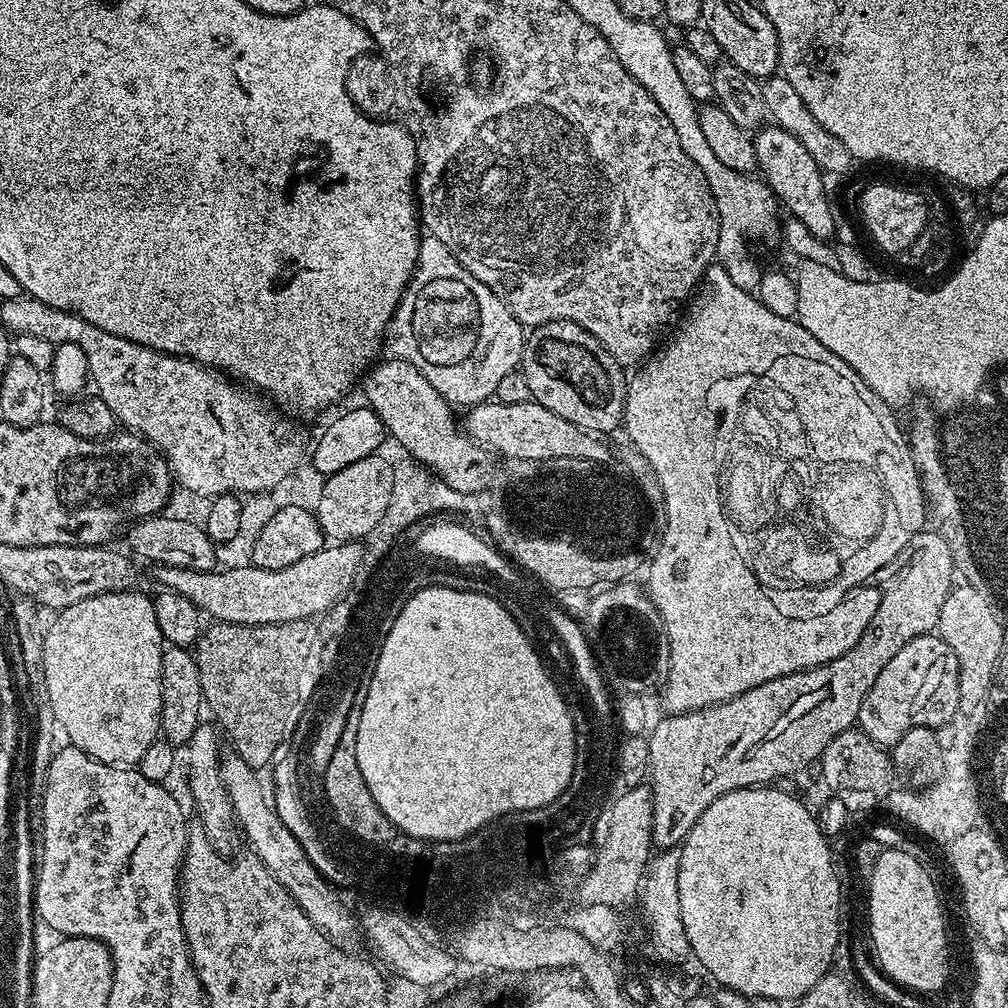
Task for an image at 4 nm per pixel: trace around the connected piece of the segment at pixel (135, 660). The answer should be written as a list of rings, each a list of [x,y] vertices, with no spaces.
[[[129,590],[127,592],[107,592],[98,594],[94,598],[82,598],[82,602],[74,602],[74,606],[61,608],[55,615],[56,621],[47,625],[44,637],[44,680],[46,690],[50,694],[50,706],[54,710],[59,731],[68,735],[67,743],[71,747],[82,750],[90,758],[103,764],[117,766],[136,766],[140,759],[149,750],[151,744],[161,735],[160,715],[162,714],[162,654],[166,641],[162,630],[158,630],[158,618],[154,618],[152,596]]]

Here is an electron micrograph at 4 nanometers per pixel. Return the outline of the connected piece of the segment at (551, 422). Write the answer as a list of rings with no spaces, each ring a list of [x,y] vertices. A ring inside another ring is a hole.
[[[485,402],[483,404],[473,404],[467,409],[468,412],[468,424],[466,423],[466,431],[477,444],[484,446],[487,445],[489,449],[497,456],[504,456],[506,460],[549,460],[550,458],[558,458],[559,460],[593,460],[596,464],[608,464],[610,458],[608,458],[608,450],[610,454],[610,448],[603,444],[599,435],[593,434],[585,430],[574,426],[574,422],[566,422],[566,418],[558,418],[558,414],[554,414],[554,410],[546,410],[546,406],[535,402],[529,402],[527,404],[520,405],[506,405],[499,402]]]

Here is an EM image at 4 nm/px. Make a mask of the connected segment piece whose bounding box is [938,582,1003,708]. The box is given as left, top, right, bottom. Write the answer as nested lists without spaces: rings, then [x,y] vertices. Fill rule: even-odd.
[[[971,582],[957,583],[948,593],[946,602],[942,602],[942,614],[938,635],[947,644],[960,647],[961,664],[958,674],[964,680],[964,692],[960,695],[960,703],[972,708],[980,703],[984,688],[988,686],[988,676],[991,675],[992,665],[995,664],[996,654],[1000,649],[1003,628],[1000,627],[1000,617],[982,594],[974,591]],[[976,646],[976,648],[974,648]]]

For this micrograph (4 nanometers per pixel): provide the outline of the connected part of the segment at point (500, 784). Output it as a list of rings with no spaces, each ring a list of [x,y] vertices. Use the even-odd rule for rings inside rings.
[[[431,584],[426,588],[419,588],[417,592],[409,597],[408,601],[402,606],[401,612],[394,618],[394,622],[390,626],[390,634],[385,635],[383,643],[381,644],[378,666],[375,667],[373,677],[368,683],[368,693],[366,694],[365,704],[362,706],[361,717],[354,723],[354,730],[358,734],[358,770],[362,770],[362,778],[366,778],[366,786],[370,786],[370,794],[374,794],[374,802],[378,802],[378,806],[384,817],[390,818],[390,822],[393,826],[405,835],[429,842],[463,840],[465,836],[471,835],[472,832],[486,827],[488,824],[491,824],[493,821],[510,812],[530,811],[532,809],[546,807],[547,804],[554,802],[567,790],[568,784],[571,783],[572,777],[575,774],[577,765],[576,732],[568,705],[566,705],[563,696],[561,696],[561,690],[556,681],[550,675],[545,661],[541,659],[540,652],[534,647],[533,641],[529,639],[529,636],[526,635],[516,623],[515,617],[513,617],[494,597],[478,592],[467,592],[460,588],[448,588],[440,584]]]

